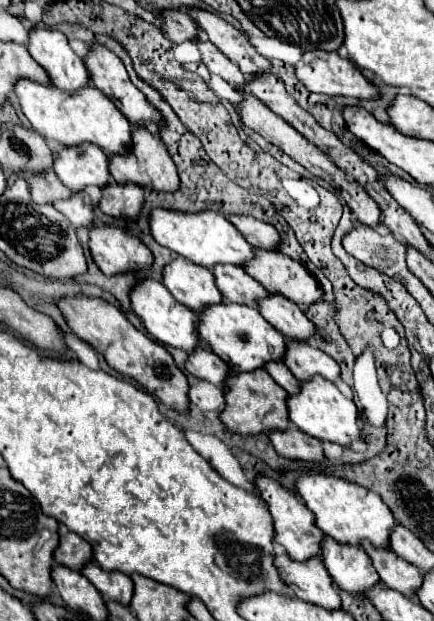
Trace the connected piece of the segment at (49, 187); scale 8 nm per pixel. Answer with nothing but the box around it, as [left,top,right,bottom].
[23,170,71,204]

